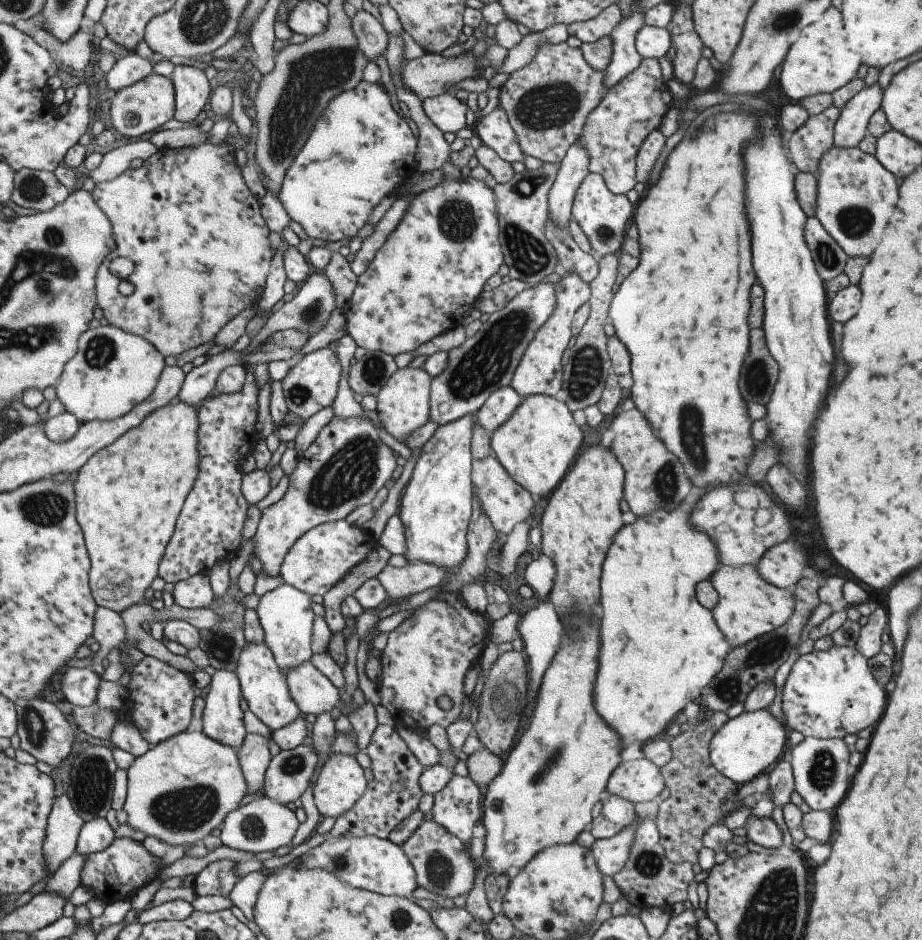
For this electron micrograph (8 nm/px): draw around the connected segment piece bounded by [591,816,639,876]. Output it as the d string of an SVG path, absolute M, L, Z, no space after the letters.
M639 820L632 821L625 829L609 839L595 839L591 850L603 876L614 876L628 860Z

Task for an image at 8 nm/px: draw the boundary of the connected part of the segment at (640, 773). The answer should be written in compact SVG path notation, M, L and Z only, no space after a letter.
M650 760L622 761L607 782L606 792L632 804L656 801L665 788L661 769Z

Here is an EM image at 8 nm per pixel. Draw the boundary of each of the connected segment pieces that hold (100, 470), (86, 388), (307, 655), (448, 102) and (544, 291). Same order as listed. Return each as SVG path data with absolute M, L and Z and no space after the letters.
M178 399L172 403L153 410L142 422L133 429L125 432L120 438L117 438L111 445L105 446L94 456L88 459L88 462L79 470L79 477L74 482L76 520L81 526L83 538L89 554L91 565L89 570L89 587L92 596L98 607L106 607L119 613L121 610L145 602L144 592L150 587L152 581L159 576L159 564L164 554L166 545L173 535L178 515L181 513L188 493L192 490L199 471L199 450L198 450L198 429L199 418L192 405L186 404Z
M110 324L100 325L81 334L77 353L66 362L55 386L56 396L80 424L113 421L152 394L165 367L165 356L145 338Z
M286 583L260 597L257 613L260 624L265 632L265 643L272 650L281 675L286 678L290 669L296 668L306 661L310 661L313 655L310 649L310 642L312 642L312 622L315 614L312 612L312 608L310 608L310 603L312 602L310 598L310 595Z
M443 93L436 97L426 98L423 101L424 114L430 118L443 134L450 132L457 134L459 130L467 127L466 124L466 104L458 100L452 94Z
M545 280L534 287L529 287L512 298L502 309L495 311L488 320L482 323L481 330L474 336L467 337L460 346L452 348L449 351L449 362L446 368L442 374L432 379L429 421L445 425L463 416L472 415L480 410L493 392L510 385L516 367L528 348L527 343L534 340L542 324L554 314L556 298L558 298L556 283Z

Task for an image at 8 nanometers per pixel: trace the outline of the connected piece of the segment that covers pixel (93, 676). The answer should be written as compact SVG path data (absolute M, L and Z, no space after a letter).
M68 667L60 680L60 688L74 706L89 707L96 700L101 680L101 676L90 668Z

